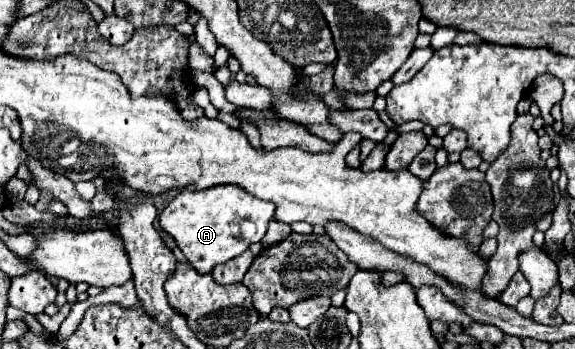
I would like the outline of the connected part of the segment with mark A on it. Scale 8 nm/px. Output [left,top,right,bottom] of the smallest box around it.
[158,185,272,273]

